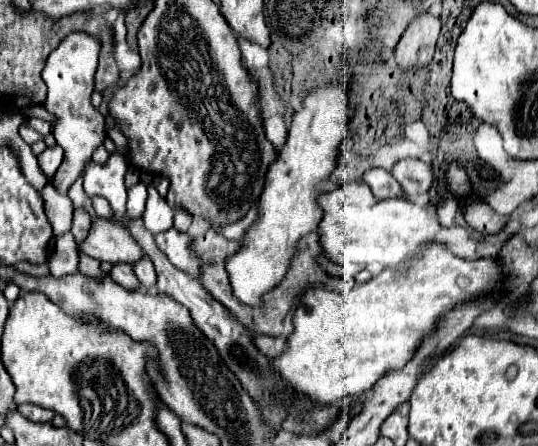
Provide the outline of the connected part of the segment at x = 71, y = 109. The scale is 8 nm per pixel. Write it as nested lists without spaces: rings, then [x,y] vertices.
[[[70,32],[62,44],[48,56],[46,66],[42,70],[42,78],[48,86],[46,100],[42,106],[56,116],[54,122],[54,136],[56,142],[64,148],[64,162],[52,178],[52,186],[60,194],[68,194],[68,188],[80,178],[86,166],[92,160],[92,154],[106,136],[104,116],[92,106],[92,92],[94,92],[94,74],[98,68],[98,54],[100,54],[100,40],[86,34],[86,32]]]

